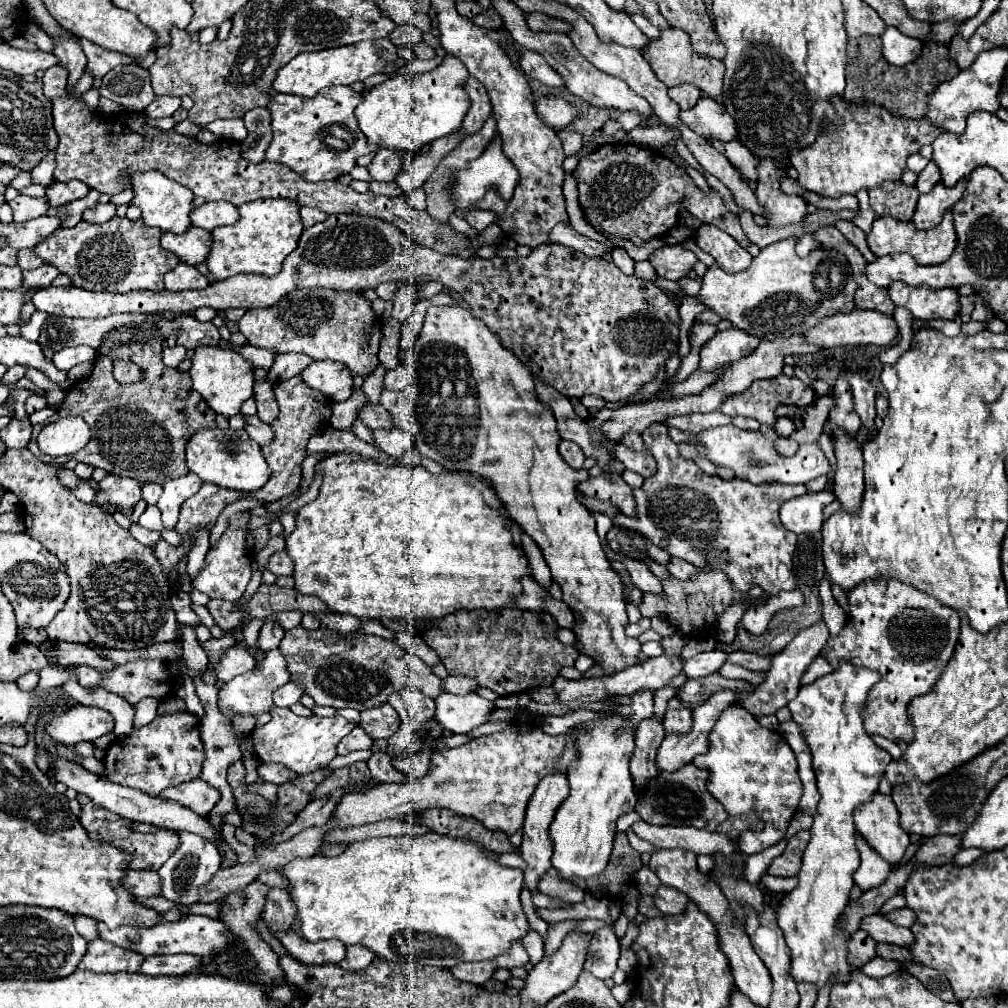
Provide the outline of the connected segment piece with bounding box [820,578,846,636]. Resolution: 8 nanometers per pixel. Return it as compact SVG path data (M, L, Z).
M822 578L822 582L820 582L820 598L822 598L822 604L824 604L822 618L826 620L826 626L828 626L830 634L834 636L838 630L844 628L846 614L840 608L840 604L836 604L836 600L832 596L832 590L830 590L830 582L826 578Z

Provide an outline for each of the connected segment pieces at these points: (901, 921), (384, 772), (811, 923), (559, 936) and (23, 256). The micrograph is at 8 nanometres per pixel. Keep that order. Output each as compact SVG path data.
M900 908L900 910L894 910L890 914L886 914L886 918L898 926L906 926L910 928L912 926L912 920L916 920L916 914L910 910L910 908Z
M374 752L372 758L368 760L368 768L370 768L372 780L376 780L376 782L404 782L404 780L408 780L402 772L394 770L392 760L384 752Z
M840 662L840 668L824 678L818 678L810 686L802 686L798 696L788 702L788 708L792 712L792 720L800 724L806 742L812 750L812 762L814 762L814 772L818 778L818 792L820 792L820 804L818 812L814 816L814 824L810 828L812 840L804 852L802 860L802 870L798 874L800 884L788 892L784 898L776 902L776 916L778 916L778 926L782 932L786 930L786 944L792 952L792 978L796 982L812 982L818 988L822 988L832 974L836 974L836 982L846 982L850 978L850 966L848 966L848 934L836 928L840 914L848 906L848 894L854 886L852 872L860 866L860 856L856 850L856 828L852 820L852 812L856 806L872 800L872 796L878 790L880 776L884 774L886 766L890 764L892 756L876 746L868 732L864 730L860 708L864 706L868 690L878 682L880 674L868 670L868 668L854 668L848 662Z
M564 920L564 922L558 922L554 928L550 928L550 930L548 930L548 936L546 936L546 942L544 942L546 954L556 952L556 948L560 948L564 936L566 936L568 932L572 932L572 930L576 928L576 924L578 924L578 920Z
M24 248L24 250L20 250L20 252L18 252L18 256L20 256L18 266L20 266L22 270L32 270L32 268L42 266L42 258L40 258L40 256L36 256L32 248Z

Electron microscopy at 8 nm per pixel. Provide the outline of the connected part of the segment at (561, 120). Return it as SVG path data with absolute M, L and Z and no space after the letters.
M546 96L540 102L536 102L536 112L546 122L546 126L550 126L550 128L558 126L558 130L568 126L572 122L572 118L576 118L576 114L578 114L574 106L570 106L562 98L554 98L554 96Z

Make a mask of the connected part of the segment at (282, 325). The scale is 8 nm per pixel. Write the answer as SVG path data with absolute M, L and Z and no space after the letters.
M300 288L270 308L250 308L238 328L252 346L272 352L300 352L312 360L344 362L356 376L368 376L380 362L380 320L362 292L336 292L330 288Z

